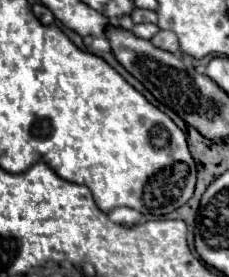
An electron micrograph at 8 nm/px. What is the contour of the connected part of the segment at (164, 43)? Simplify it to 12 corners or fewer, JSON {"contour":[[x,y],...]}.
{"contour":[[159,30],[151,38],[153,46],[179,52],[177,36],[171,30]]}

